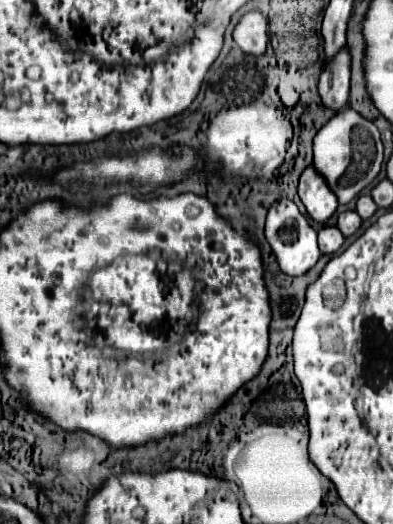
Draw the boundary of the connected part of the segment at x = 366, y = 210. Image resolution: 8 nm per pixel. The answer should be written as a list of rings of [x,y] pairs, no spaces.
[[[369,194],[365,196],[359,196],[357,198],[357,214],[363,218],[363,220],[369,220],[377,210],[377,204],[373,202],[373,198]]]

